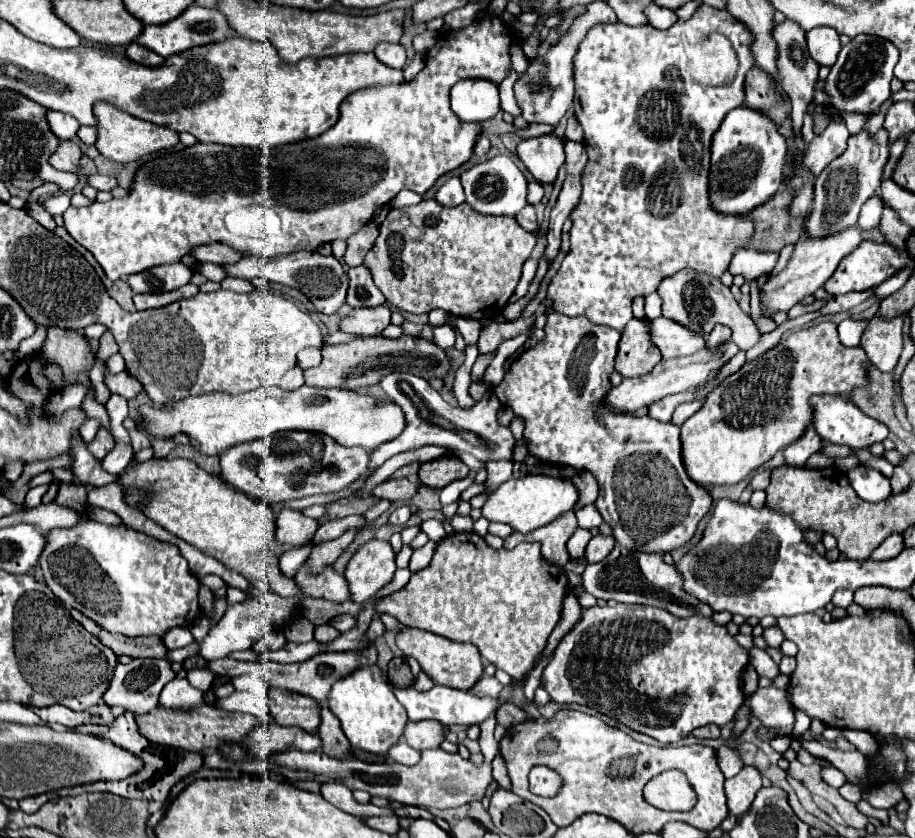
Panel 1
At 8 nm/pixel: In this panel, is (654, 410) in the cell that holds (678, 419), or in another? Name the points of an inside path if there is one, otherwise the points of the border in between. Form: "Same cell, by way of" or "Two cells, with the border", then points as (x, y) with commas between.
Two cells, with the border (671, 423), (672, 416), (674, 415), (674, 410), (676, 410), (676, 408), (680, 406), (680, 404), (685, 404), (686, 402), (695, 399), (704, 400)

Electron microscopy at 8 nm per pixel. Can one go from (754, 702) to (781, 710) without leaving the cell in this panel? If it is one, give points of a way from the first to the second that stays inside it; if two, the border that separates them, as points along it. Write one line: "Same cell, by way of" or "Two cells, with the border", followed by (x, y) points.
Same cell, by way of (768, 706)

